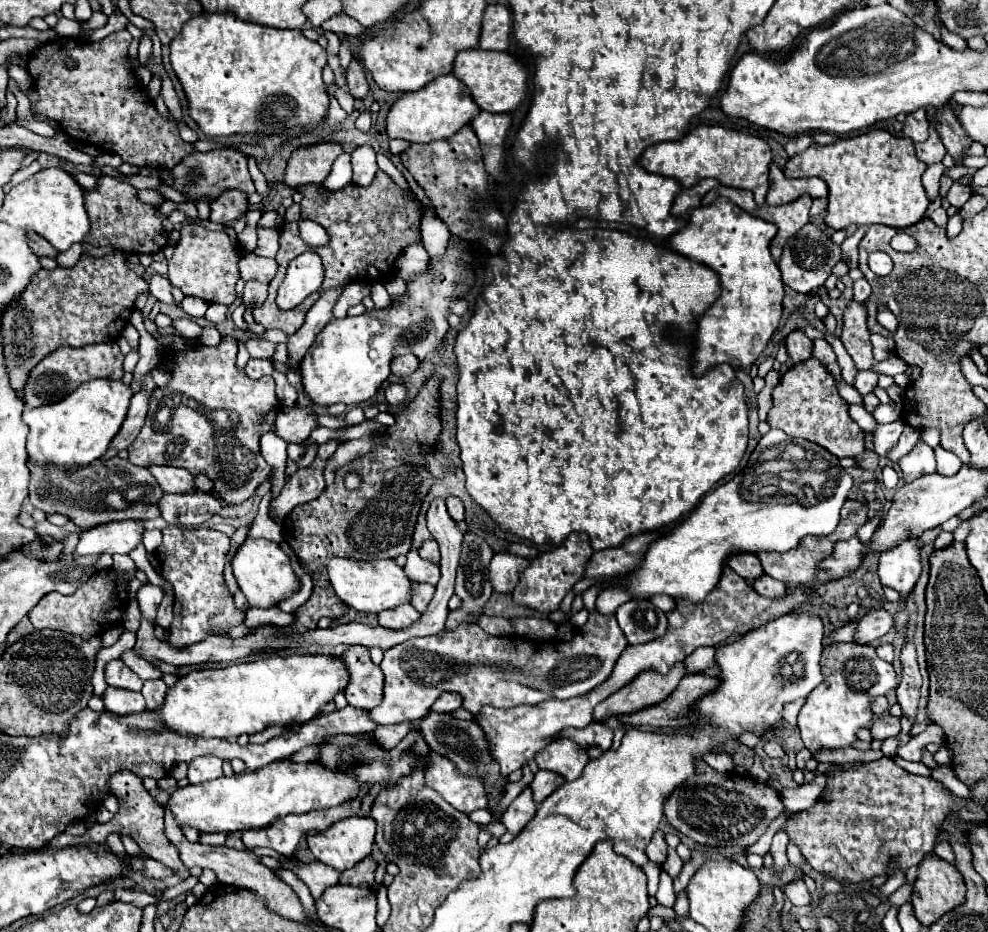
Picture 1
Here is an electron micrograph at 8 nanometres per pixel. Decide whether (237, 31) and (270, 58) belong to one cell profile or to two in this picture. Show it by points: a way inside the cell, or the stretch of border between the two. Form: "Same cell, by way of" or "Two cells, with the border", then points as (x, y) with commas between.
Same cell, by way of (252, 44)

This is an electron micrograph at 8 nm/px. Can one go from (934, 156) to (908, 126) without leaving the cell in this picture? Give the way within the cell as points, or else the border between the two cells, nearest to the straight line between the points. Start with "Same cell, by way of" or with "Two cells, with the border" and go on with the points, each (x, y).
Two cells, with the border (914, 144), (926, 141), (930, 137), (930, 119), (928, 118), (926, 108)

